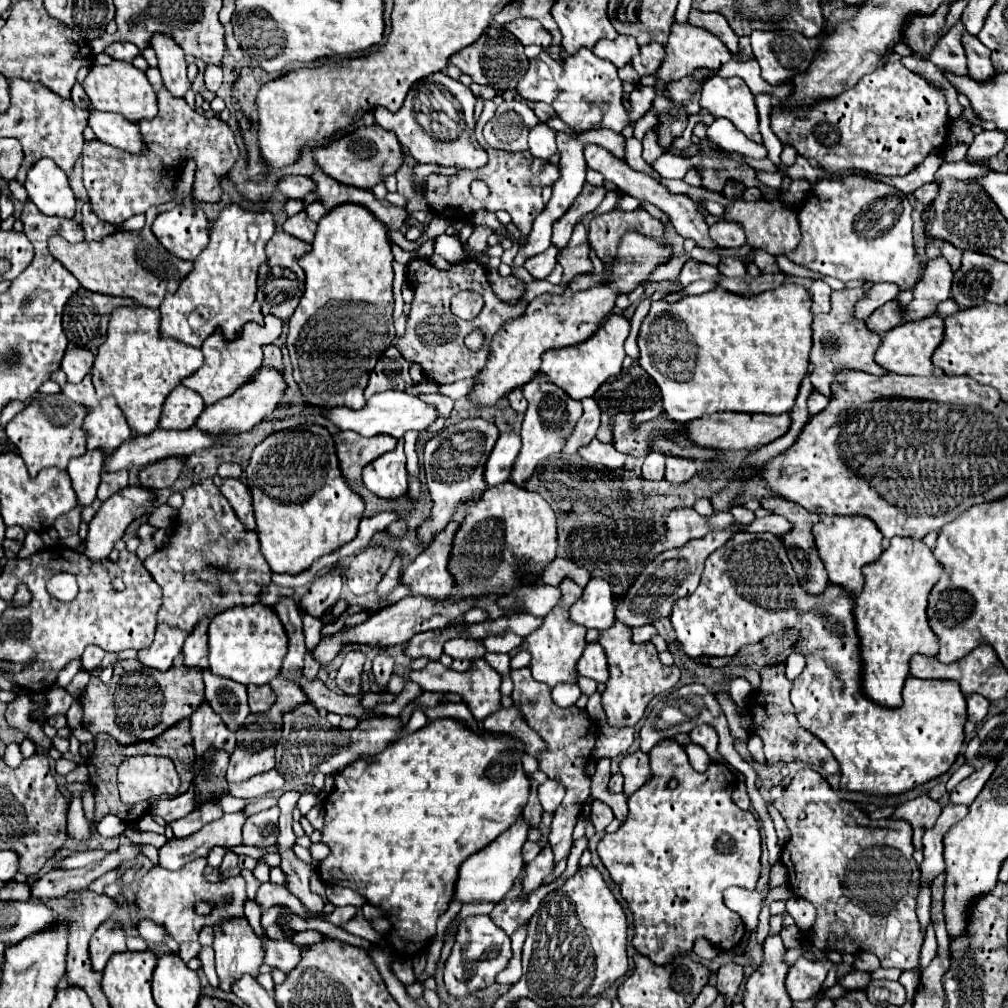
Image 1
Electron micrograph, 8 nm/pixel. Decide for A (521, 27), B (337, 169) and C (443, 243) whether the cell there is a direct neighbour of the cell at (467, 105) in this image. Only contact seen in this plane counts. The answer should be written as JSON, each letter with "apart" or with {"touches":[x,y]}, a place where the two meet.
{"A":"apart","B":{"touches":[395,136]},"C":"apart"}

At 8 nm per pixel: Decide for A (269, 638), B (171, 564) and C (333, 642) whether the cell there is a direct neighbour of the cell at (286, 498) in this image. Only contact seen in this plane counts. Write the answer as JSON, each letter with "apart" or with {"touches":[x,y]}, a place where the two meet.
{"A":"apart","B":{"touches":[261,553]},"C":"apart"}

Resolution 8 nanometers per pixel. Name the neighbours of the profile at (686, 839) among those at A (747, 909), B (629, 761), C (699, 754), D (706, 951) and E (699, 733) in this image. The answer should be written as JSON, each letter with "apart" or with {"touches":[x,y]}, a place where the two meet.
{"A":{"touches":[732,909]},"B":{"touches":[645,781]},"C":{"touches":[690,762]},"D":{"touches":[706,941]},"E":{"touches":[719,762]}}

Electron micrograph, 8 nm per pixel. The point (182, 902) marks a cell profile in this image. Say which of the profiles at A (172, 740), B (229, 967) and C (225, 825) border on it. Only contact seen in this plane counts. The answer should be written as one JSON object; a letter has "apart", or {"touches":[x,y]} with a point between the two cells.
{"A":"apart","B":{"touches":[228,919]},"C":{"touches":[182,866]}}

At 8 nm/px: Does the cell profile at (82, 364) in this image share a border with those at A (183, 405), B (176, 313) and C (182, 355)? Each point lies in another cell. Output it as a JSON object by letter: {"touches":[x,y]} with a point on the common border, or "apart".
{"A":"apart","B":"apart","C":{"touches":[93,364]}}

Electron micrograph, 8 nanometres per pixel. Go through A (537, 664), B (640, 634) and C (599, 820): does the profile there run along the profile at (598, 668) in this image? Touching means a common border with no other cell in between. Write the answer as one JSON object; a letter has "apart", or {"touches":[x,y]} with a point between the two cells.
{"A":{"touches":[580,658]},"B":"apart","C":"apart"}

